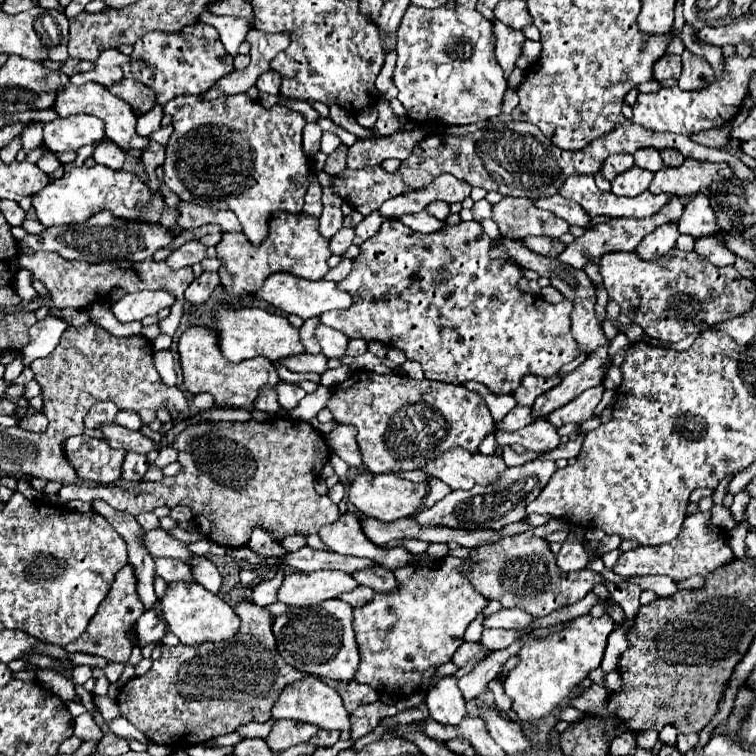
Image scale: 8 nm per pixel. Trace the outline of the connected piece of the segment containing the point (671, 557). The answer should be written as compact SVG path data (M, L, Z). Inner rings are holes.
M697 511L693 515L685 517L683 531L677 535L675 541L657 545L657 547L637 547L633 551L627 551L619 557L615 563L613 571L621 577L633 577L633 575L667 575L673 581L683 581L691 575L709 575L721 565L731 563L735 559L731 547L727 545L727 531L719 529L717 525L711 523L711 513L709 511Z

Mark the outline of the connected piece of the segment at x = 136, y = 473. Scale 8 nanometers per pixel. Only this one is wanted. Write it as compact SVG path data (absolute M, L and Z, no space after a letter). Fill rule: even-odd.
M127 453L125 461L123 461L123 467L121 467L121 479L125 479L125 481L141 481L143 475L147 473L147 469L149 469L149 463L147 463L145 455Z

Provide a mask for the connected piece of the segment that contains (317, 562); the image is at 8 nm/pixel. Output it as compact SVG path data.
M307 545L295 553L287 553L285 561L289 567L293 567L297 571L339 570L353 573L357 569L373 565L371 559L335 555L333 551L315 551Z

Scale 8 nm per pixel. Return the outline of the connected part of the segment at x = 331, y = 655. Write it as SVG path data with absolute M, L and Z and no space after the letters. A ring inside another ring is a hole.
M329 599L315 607L291 607L287 613L273 619L273 635L277 639L277 651L281 657L299 671L317 677L329 677L337 681L351 681L355 677L355 667L359 667L359 649L353 633L353 607L341 599Z

